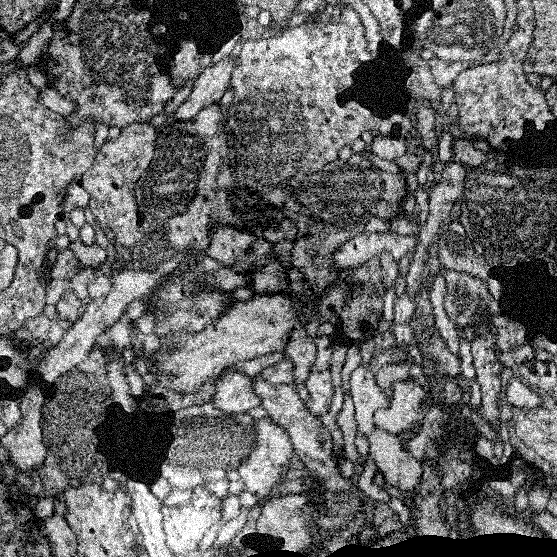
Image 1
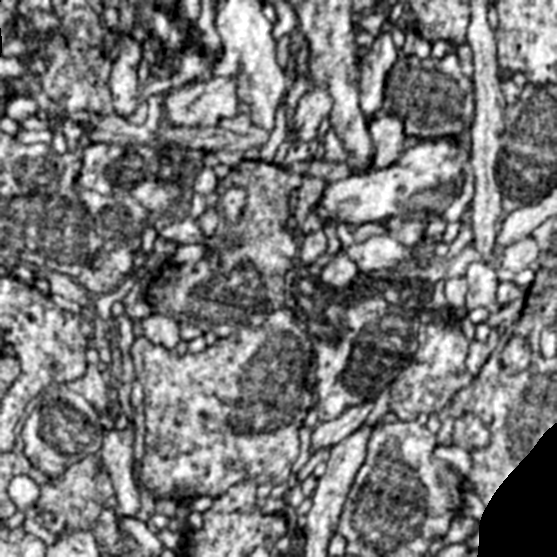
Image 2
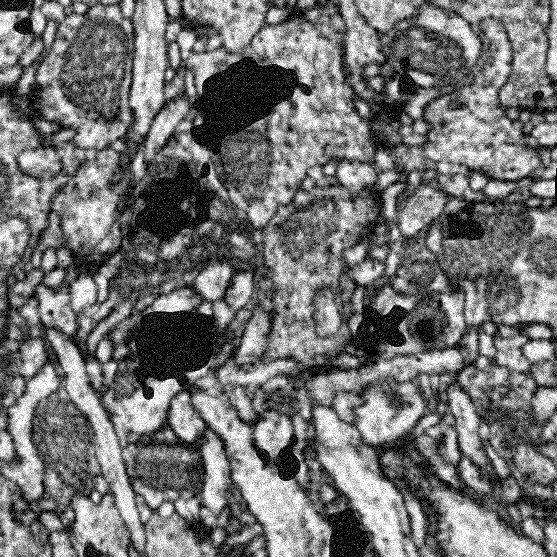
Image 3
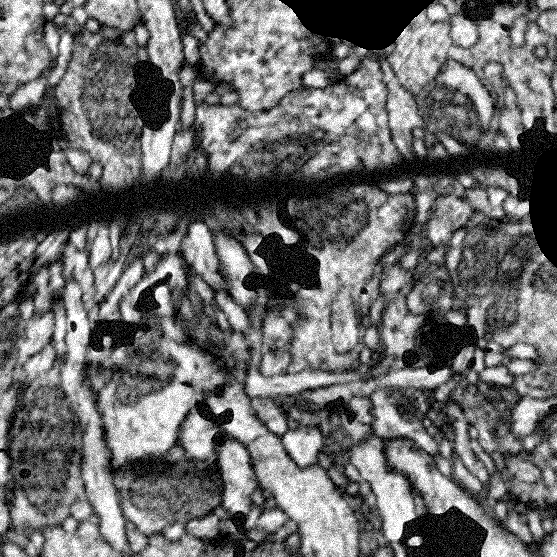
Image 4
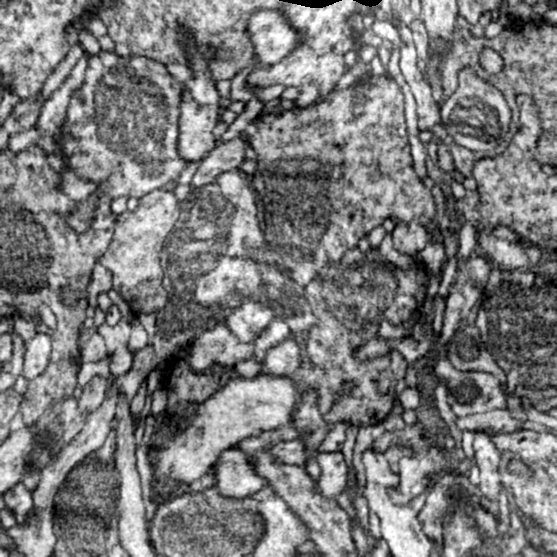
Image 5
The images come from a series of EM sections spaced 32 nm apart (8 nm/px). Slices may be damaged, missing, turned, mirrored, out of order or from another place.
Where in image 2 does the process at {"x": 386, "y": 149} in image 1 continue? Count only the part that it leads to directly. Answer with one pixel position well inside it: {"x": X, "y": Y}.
{"x": 160, "y": 327}

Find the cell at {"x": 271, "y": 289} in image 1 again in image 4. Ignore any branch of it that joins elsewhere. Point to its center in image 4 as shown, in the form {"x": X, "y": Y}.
{"x": 235, "y": 264}

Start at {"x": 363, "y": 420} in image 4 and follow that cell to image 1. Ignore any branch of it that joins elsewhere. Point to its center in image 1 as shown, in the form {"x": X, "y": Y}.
{"x": 388, "y": 375}

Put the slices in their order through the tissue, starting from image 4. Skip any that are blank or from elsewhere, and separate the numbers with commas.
4, 3, 2, 5, 1

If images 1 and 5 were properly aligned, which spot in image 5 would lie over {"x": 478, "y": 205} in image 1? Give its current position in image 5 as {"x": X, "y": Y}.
{"x": 499, "y": 308}

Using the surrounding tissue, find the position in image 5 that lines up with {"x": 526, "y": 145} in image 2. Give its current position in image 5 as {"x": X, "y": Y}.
{"x": 93, "y": 512}

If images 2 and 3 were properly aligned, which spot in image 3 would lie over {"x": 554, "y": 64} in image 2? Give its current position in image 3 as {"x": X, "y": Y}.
{"x": 76, "y": 517}

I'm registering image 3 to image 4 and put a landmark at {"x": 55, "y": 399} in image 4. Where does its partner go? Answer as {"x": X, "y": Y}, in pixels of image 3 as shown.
{"x": 66, "y": 406}

